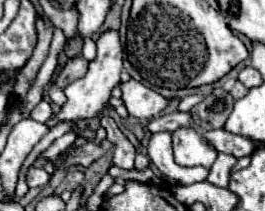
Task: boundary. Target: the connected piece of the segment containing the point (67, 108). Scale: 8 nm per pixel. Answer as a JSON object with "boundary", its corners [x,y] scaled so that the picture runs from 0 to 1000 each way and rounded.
{"boundary":[[[392,147],[370,194],[370,261],[355,289],[340,289],[332,308],[332,346],[309,374],[272,384],[242,441],[257,460],[257,488],[234,507],[226,536],[211,536],[174,592],[204,602],[226,573],[325,573],[347,564],[355,545],[377,545],[392,526],[392,488],[415,469],[415,431],[423,412],[438,412],[453,393],[453,346],[460,346],[460,280],[468,280],[468,242],[460,242],[460,204],[445,175],[445,147]]]}

